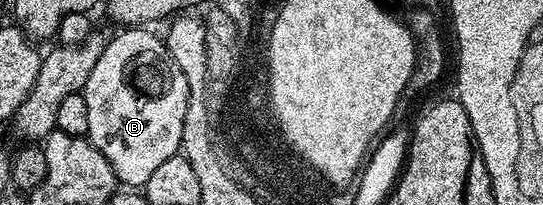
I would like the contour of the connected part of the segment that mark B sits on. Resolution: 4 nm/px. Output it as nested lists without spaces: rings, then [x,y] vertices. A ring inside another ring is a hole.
[[[120,29],[120,34],[104,45],[101,60],[93,64],[82,93],[89,107],[89,132],[85,137],[109,160],[116,179],[127,188],[146,187],[153,171],[180,153],[181,124],[189,96],[185,76],[169,56],[166,41],[149,31]]]

